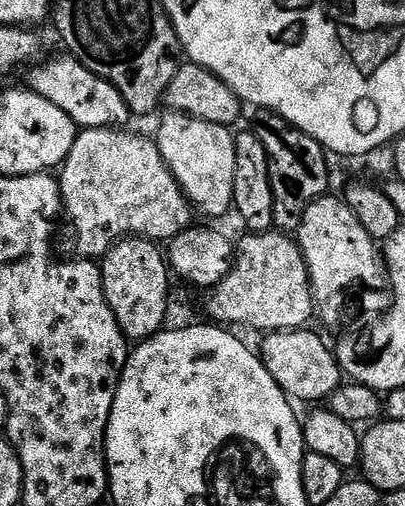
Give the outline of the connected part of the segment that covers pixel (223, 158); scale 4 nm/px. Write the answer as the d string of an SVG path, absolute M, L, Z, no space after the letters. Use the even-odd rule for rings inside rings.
M167 113L159 127L157 142L161 157L183 188L184 195L207 215L223 215L232 210L235 202L235 135L232 128L209 121L194 119L192 115Z

